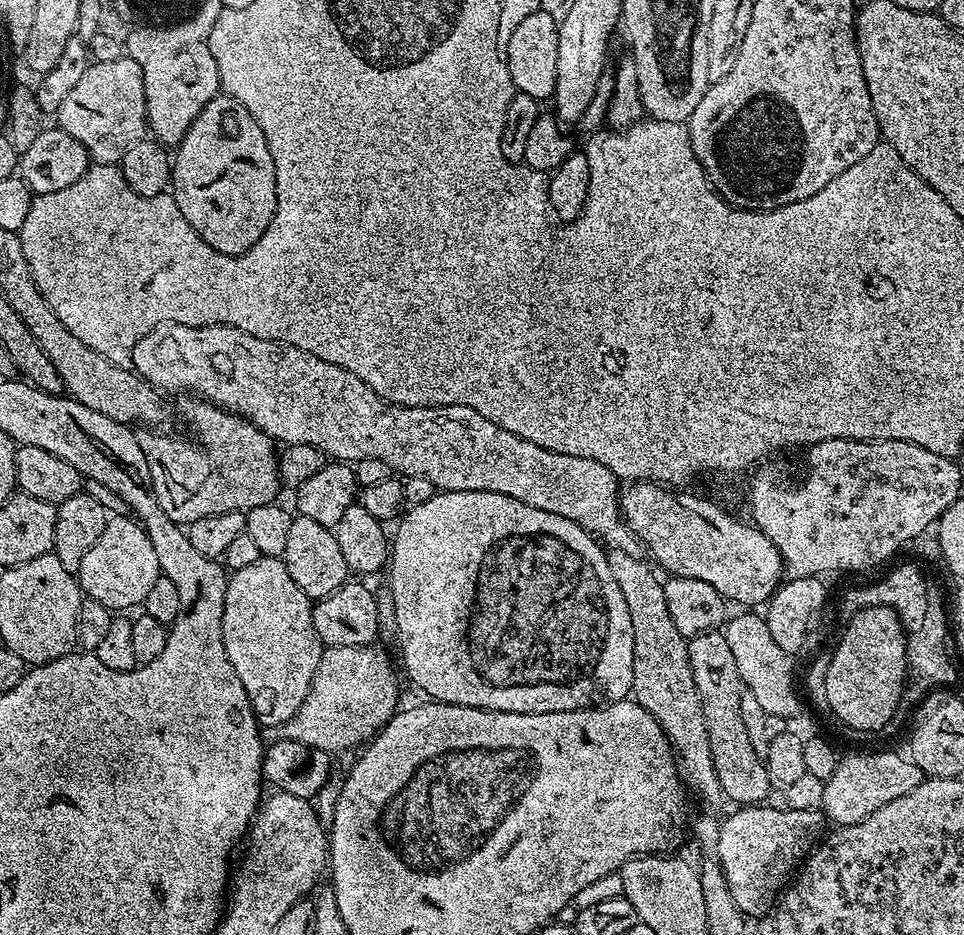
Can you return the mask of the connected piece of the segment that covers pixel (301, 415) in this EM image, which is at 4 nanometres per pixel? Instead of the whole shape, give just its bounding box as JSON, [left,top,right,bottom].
[130,324,642,557]

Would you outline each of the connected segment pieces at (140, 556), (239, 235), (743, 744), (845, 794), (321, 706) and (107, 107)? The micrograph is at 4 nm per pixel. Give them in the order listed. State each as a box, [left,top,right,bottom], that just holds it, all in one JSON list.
[[78,515,162,610],[170,94,276,256],[687,630,774,806],[823,752,924,827],[282,646,400,754],[54,54,148,165]]

